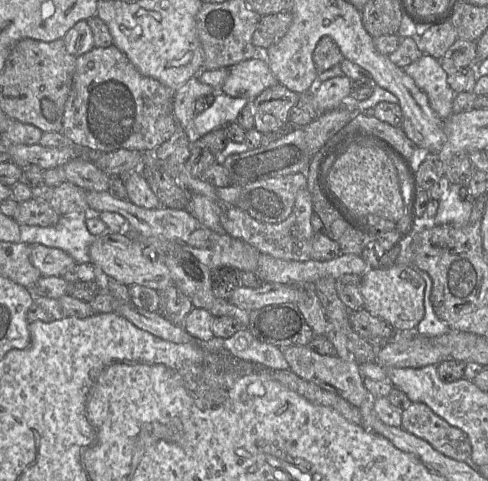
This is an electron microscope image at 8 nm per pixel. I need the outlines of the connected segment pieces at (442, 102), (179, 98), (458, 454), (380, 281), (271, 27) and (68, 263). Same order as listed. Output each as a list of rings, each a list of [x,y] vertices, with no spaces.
[[[423,55],[404,68],[415,84],[426,93],[429,104],[437,116],[445,120],[453,114],[453,100],[456,93],[447,82],[447,73],[439,60]]]
[[[197,76],[190,78],[179,90],[176,91],[174,95],[174,115],[177,119],[177,123],[179,126],[185,130],[190,130],[192,125],[192,121],[194,119],[194,108],[195,103],[200,97],[204,97],[206,95],[214,94],[216,97],[217,93],[222,91],[216,91],[211,86],[201,83]]]
[[[411,403],[402,411],[401,417],[404,430],[424,439],[445,456],[471,463],[472,448],[465,433],[448,424],[427,405]]]
[[[413,265],[368,269],[362,275],[360,293],[364,307],[372,316],[385,321],[396,333],[414,333],[423,319],[425,282]]]
[[[291,12],[262,16],[253,33],[252,43],[256,49],[268,49],[285,36],[292,24]]]
[[[41,244],[31,245],[30,260],[42,277],[60,277],[62,273],[74,266],[74,259],[58,248]]]

